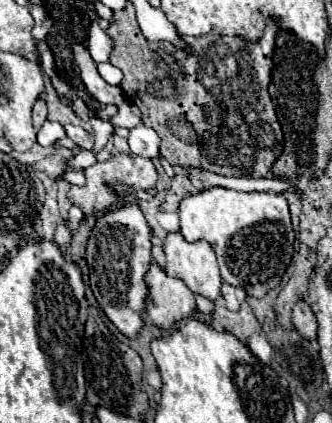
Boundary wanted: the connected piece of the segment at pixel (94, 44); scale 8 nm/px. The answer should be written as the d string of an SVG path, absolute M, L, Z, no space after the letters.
M95 21L91 25L91 31L89 31L89 41L87 41L87 49L93 57L95 63L103 63L109 59L111 51L113 51L113 41L105 35L101 21Z

